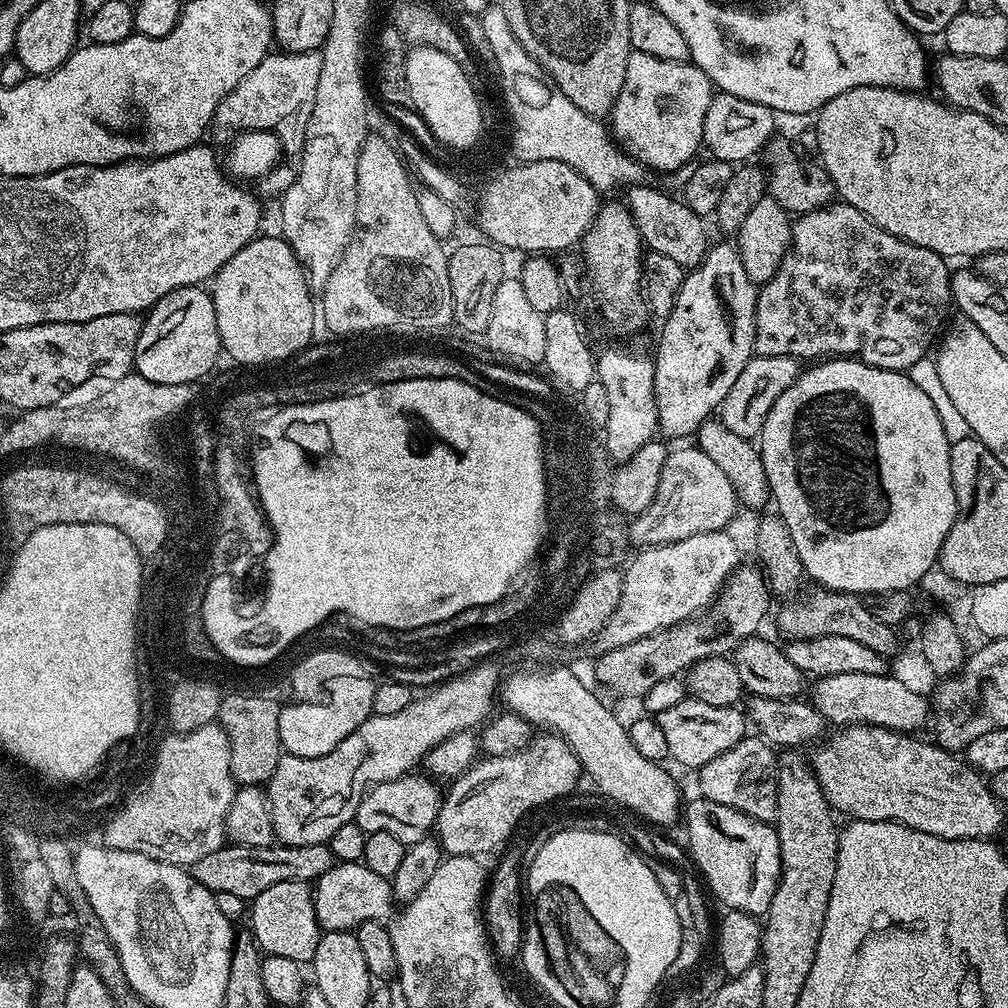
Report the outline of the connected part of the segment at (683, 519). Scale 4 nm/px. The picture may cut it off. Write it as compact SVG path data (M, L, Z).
M698 446L691 447L673 447L669 451L654 502L631 521L630 540L633 545L669 544L694 534L722 532L735 518L738 501L734 486L730 486L730 478L722 474L722 469L711 460L710 454Z

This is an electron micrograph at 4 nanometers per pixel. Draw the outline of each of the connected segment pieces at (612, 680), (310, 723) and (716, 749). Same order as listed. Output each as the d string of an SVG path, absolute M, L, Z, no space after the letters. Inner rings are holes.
M741 563L729 576L712 607L703 614L638 638L621 648L599 653L597 682L616 696L629 696L639 701L656 682L662 682L662 678L687 673L692 665L711 656L727 657L743 640L757 635L761 631L760 623L768 612L768 603L773 603L774 597L763 571L755 563L752 564Z
M366 674L362 680L336 680L330 689L328 704L285 703L278 714L278 734L283 751L289 756L302 758L318 758L330 754L330 750L354 734L354 730L358 730L358 726L362 726L362 722L366 722L372 715L376 686L377 681Z
M685 698L678 706L670 706L670 710L655 713L658 726L662 726L662 735L666 738L669 757L677 760L684 768L698 770L706 766L718 754L726 754L730 746L745 739L744 724L746 716L739 707L710 706L707 702L693 698Z

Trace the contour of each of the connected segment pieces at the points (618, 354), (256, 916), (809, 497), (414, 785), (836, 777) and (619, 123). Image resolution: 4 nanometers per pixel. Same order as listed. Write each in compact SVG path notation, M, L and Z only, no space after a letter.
M608 348L596 356L596 374L602 386L606 386L606 394L610 398L610 418L606 425L610 454L616 462L623 462L651 442L658 432L654 360L651 355L643 356L628 348Z
M278 882L278 886L270 886L270 890L262 890L258 898L251 901L250 935L260 946L261 953L278 958L294 958L301 966L307 965L314 958L314 950L318 950L318 942L322 929L314 908L314 892L302 882Z
M828 358L813 363L805 367L778 402L770 406L770 414L766 414L766 422L758 437L758 447L774 508L776 504L775 511L786 522L790 538L794 538L794 550L798 550L798 558L809 581L816 580L812 582L829 592L850 592L861 598L871 598L883 592L915 589L915 584L920 584L927 572L937 567L942 542L946 542L946 534L950 534L957 513L956 491L950 474L950 445L946 430L942 430L942 422L938 419L938 410L934 410L930 398L910 382L907 374L871 368L859 358Z
M416 775L399 776L398 779L390 782L373 784L364 793L362 802L358 802L354 823L366 834L370 832L394 834L394 838L401 840L405 846L412 845L429 835L438 818L442 788L436 785L439 783L435 779L427 775Z
M854 724L844 726L839 729L837 736L829 735L827 737L828 744L821 743L820 749L816 752L816 757L811 757L812 775L818 778L820 789L826 794L829 804L837 813L845 812L845 817L854 820L892 820L896 824L905 824L914 830L918 830L922 834L934 834L938 838L946 838L947 840L987 840L995 837L995 832L1004 824L1004 812L999 800L992 793L989 781L985 779L981 773L977 772L971 764L965 762L959 755L946 751L939 744L928 740L916 740L915 735L895 732L889 728L879 728L873 724Z
M633 52L628 58L622 90L610 113L611 131L639 163L660 174L673 172L689 163L696 151L701 151L706 106L710 106L713 95L712 80L698 65Z

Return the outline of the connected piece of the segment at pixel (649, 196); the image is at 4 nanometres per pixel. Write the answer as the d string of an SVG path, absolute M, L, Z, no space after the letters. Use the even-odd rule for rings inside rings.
M639 184L629 187L626 192L626 203L640 236L644 239L645 249L667 254L685 270L696 268L702 263L710 247L708 232L704 229L705 217L694 214L694 210L690 210L690 206L686 206L683 199L676 197L675 200L672 197L675 195L657 188L649 184Z

